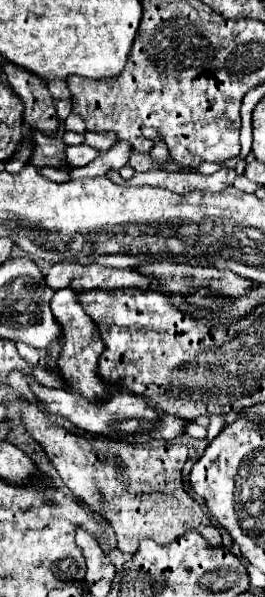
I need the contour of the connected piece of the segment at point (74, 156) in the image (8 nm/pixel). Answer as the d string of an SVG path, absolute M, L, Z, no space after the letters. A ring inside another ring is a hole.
M77 144L77 146L67 146L63 156L67 158L67 170L71 170L89 164L93 158L99 156L99 152L87 144Z

